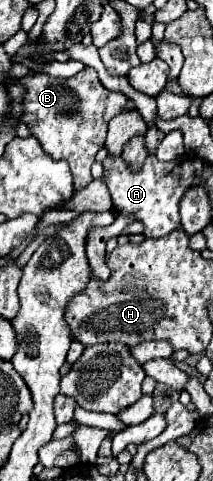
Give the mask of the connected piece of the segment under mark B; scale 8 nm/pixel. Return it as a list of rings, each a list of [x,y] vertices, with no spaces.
[[[86,68],[72,78],[52,78],[48,74],[36,74],[24,78],[26,98],[22,122],[30,128],[32,136],[42,148],[56,160],[66,160],[74,178],[74,192],[82,190],[90,180],[90,166],[96,152],[104,146],[108,122],[124,110],[128,98],[120,92],[106,90],[94,68]]]

